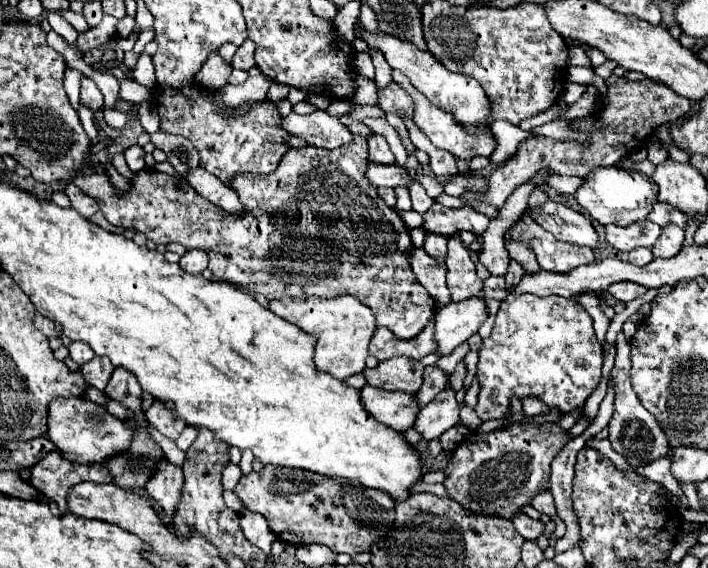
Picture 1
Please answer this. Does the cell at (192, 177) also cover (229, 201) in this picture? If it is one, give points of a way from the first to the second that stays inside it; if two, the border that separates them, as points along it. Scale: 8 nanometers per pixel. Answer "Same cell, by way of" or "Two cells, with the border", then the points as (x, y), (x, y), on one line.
Same cell, by way of (228, 197)

